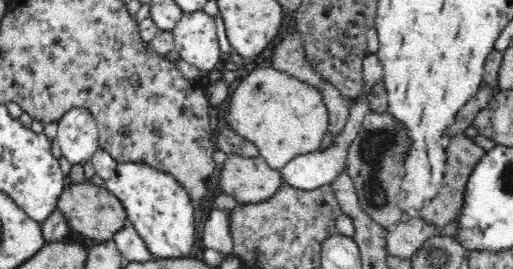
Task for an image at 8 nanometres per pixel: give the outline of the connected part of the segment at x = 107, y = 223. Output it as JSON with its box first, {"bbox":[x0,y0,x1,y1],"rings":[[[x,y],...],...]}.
{"bbox":[56,181,128,243],"rings":[[[91,181],[71,182],[56,198],[58,198],[56,210],[62,212],[69,230],[82,234],[90,242],[106,243],[112,240],[124,225],[128,224],[122,202],[104,186],[95,185]]]}

